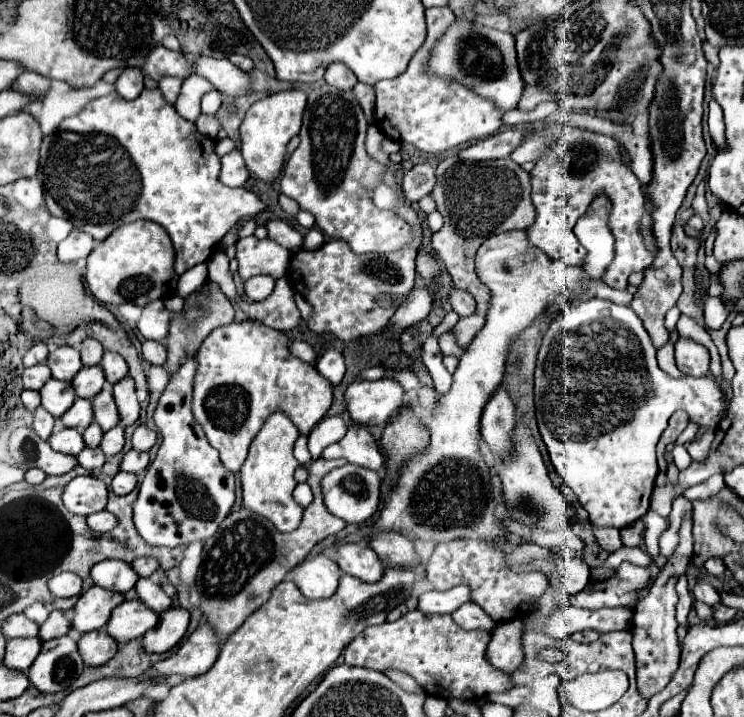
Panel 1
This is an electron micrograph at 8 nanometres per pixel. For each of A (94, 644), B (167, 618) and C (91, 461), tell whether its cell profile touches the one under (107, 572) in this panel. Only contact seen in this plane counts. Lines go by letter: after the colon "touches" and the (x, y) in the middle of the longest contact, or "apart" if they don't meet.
A: apart
B: apart
C: apart

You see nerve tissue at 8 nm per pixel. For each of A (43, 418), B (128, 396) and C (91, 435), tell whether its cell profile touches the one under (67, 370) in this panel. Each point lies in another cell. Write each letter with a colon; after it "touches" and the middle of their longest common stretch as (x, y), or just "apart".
A: apart
B: apart
C: apart

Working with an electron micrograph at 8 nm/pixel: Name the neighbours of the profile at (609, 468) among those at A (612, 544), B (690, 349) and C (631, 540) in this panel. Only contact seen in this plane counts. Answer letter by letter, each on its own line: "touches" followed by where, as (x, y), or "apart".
A: touches (606, 527)
B: touches (695, 376)
C: touches (630, 523)

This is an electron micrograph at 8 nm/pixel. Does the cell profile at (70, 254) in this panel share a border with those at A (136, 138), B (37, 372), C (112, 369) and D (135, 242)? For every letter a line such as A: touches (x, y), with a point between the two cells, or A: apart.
A: touches (87, 233)
B: apart
C: apart
D: touches (90, 251)

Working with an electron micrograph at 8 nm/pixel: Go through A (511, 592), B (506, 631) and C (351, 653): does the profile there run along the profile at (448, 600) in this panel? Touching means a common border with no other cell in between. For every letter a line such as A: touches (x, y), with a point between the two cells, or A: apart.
A: touches (452, 587)
B: apart
C: touches (433, 614)

